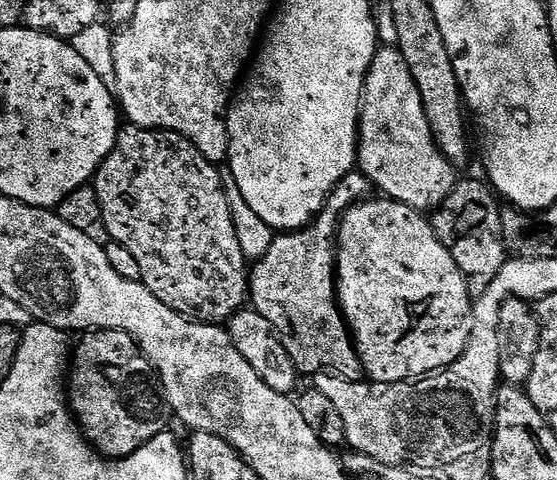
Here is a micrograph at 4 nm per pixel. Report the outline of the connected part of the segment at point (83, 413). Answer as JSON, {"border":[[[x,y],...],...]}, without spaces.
{"border":[[[88,331],[78,336],[73,358],[69,363],[69,406],[84,439],[100,455],[113,460],[123,459],[141,449],[153,437],[168,430],[169,408],[163,392],[163,383],[147,356],[124,331]]]}

